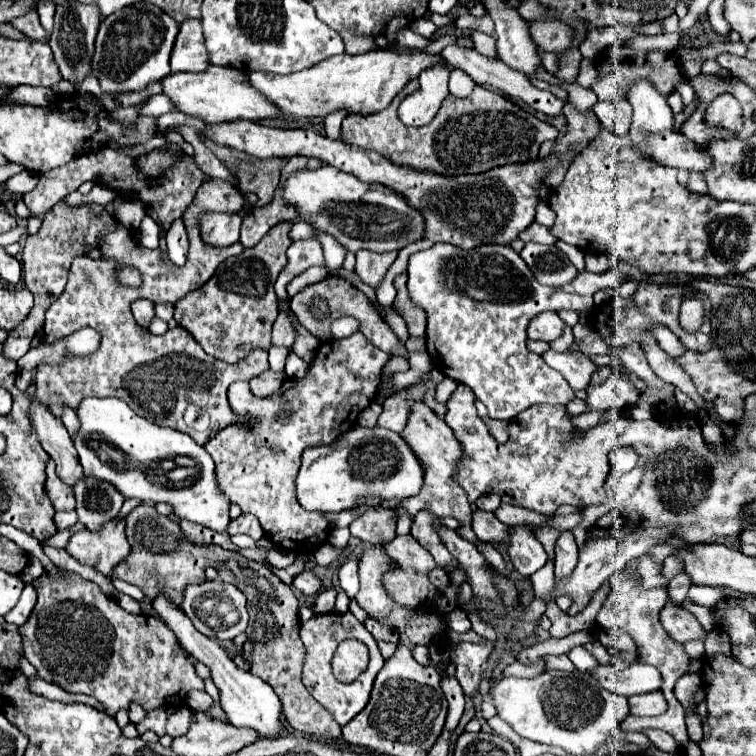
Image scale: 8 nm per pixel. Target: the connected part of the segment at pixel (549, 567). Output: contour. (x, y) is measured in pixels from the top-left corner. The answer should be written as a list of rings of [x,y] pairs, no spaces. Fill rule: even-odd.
[[[548,560],[543,568],[530,576],[536,597],[549,596],[554,587],[554,561]]]

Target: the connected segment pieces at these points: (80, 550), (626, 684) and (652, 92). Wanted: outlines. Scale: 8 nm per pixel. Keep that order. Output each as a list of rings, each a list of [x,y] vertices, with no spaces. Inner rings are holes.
[[[108,521],[98,533],[74,533],[66,545],[66,551],[78,563],[88,565],[108,577],[118,565],[118,561],[122,561],[130,551],[124,535],[124,523]]]
[[[632,663],[626,669],[616,669],[614,665],[600,665],[594,671],[594,677],[602,681],[602,685],[618,695],[630,697],[636,693],[652,693],[662,685],[662,677],[656,667],[646,663]]]
[[[636,81],[628,89],[628,101],[634,107],[630,137],[638,141],[642,133],[660,133],[674,127],[674,113],[654,83],[650,81]]]

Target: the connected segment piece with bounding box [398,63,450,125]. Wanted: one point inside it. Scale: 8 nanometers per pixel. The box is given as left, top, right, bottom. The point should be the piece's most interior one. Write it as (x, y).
(418, 109)

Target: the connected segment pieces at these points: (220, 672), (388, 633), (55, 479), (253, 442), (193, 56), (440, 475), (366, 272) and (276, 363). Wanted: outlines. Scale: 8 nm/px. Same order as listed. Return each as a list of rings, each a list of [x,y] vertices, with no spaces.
[[[160,591],[156,595],[154,611],[162,617],[162,621],[168,625],[168,629],[176,635],[182,649],[188,651],[190,657],[204,663],[212,671],[212,679],[214,679],[216,687],[220,689],[220,705],[226,711],[232,725],[254,729],[260,737],[268,737],[268,739],[284,735],[286,725],[282,721],[282,703],[280,703],[280,697],[274,693],[274,689],[268,683],[264,683],[262,679],[258,679],[256,675],[252,675],[248,671],[238,669],[232,663],[232,659],[226,655],[226,651],[214,639],[204,637],[194,627],[194,623],[186,617],[186,613],[180,609],[180,605],[176,605],[164,591]]]
[[[368,617],[366,621],[364,621],[364,625],[366,625],[366,629],[378,639],[378,641],[392,641],[392,643],[398,643],[398,631],[394,629],[386,629],[384,625],[378,625],[372,617]]]
[[[48,461],[48,465],[46,465],[46,485],[44,485],[44,489],[46,489],[46,495],[52,501],[56,511],[72,511],[74,509],[74,505],[76,505],[74,491],[72,491],[72,487],[68,487],[66,483],[60,481],[60,477],[56,475],[54,461]]]
[[[356,333],[356,335],[346,337],[346,339],[334,339],[334,341],[322,343],[320,349],[318,349],[318,353],[316,353],[316,357],[314,357],[314,361],[310,363],[308,375],[306,375],[304,379],[286,379],[284,385],[282,385],[274,395],[270,395],[270,397],[256,397],[256,395],[250,391],[248,381],[236,381],[236,383],[230,385],[230,389],[228,389],[228,401],[230,401],[232,411],[236,411],[238,415],[256,419],[256,423],[254,423],[254,425],[228,425],[228,427],[222,429],[216,437],[212,437],[212,439],[204,445],[204,449],[212,455],[212,459],[214,459],[214,463],[216,463],[216,483],[218,483],[220,491],[224,493],[224,497],[228,497],[230,503],[238,503],[240,509],[242,509],[242,513],[252,513],[252,515],[256,515],[258,521],[260,521],[260,525],[262,525],[262,529],[264,529],[264,533],[266,533],[270,539],[272,539],[272,537],[288,537],[288,539],[292,541],[290,547],[294,547],[294,545],[296,545],[296,547],[316,545],[318,541],[326,541],[326,539],[328,539],[328,535],[330,535],[330,523],[328,523],[328,519],[324,517],[324,513],[320,513],[320,511],[306,511],[306,509],[298,503],[298,499],[296,499],[296,475],[298,475],[298,469],[300,469],[302,451],[304,451],[306,447],[310,447],[310,445],[328,445],[328,443],[334,443],[344,431],[348,431],[348,429],[354,425],[350,417],[356,417],[356,419],[358,419],[358,413],[372,403],[372,399],[374,399],[374,395],[376,395],[376,389],[378,389],[378,377],[382,375],[382,369],[384,369],[384,365],[388,363],[390,357],[392,357],[390,353],[374,347],[362,333]]]
[[[190,19],[180,25],[180,33],[176,37],[170,67],[172,73],[178,71],[202,71],[210,65],[208,49],[204,45],[204,33],[202,33],[202,21]]]
[[[414,403],[410,417],[408,417],[408,425],[402,431],[402,437],[406,437],[406,441],[410,441],[410,447],[414,447],[414,453],[418,453],[418,457],[422,457],[422,465],[426,465],[426,485],[422,487],[422,493],[418,493],[416,497],[410,497],[410,499],[402,501],[398,507],[394,507],[396,515],[400,517],[406,513],[406,515],[414,517],[418,513],[418,509],[426,509],[426,505],[430,505],[430,509],[434,509],[434,513],[438,513],[438,517],[450,515],[460,521],[460,527],[456,531],[462,539],[474,543],[476,547],[484,545],[484,541],[480,541],[476,537],[476,533],[472,531],[472,507],[468,501],[468,493],[452,477],[456,465],[462,461],[462,445],[460,445],[460,441],[456,441],[454,431],[428,405]]]
[[[358,251],[356,253],[356,275],[370,287],[378,289],[378,285],[382,283],[382,279],[386,277],[388,267],[394,263],[396,259],[396,251],[394,253],[370,253],[370,251]]]
[[[272,347],[268,351],[268,359],[270,359],[270,369],[274,371],[284,371],[284,363],[286,363],[286,357],[288,357],[288,349],[282,349],[282,347]]]

